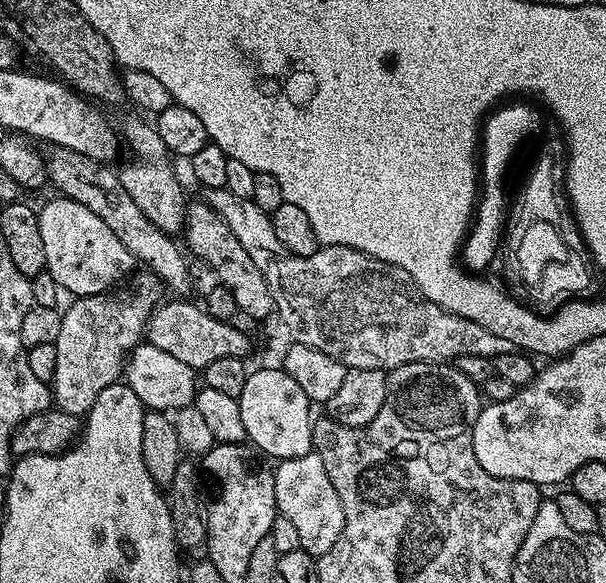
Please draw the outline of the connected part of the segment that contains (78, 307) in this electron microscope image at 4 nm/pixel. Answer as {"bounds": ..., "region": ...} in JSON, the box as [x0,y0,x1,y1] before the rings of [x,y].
{"bounds":[49,270,164,418],"region":[[[139,270],[126,283],[114,290],[92,292],[72,299],[75,301],[65,308],[61,322],[61,334],[57,334],[54,342],[57,362],[53,378],[49,381],[53,404],[58,411],[73,414],[77,418],[86,417],[87,411],[97,400],[97,394],[101,394],[105,386],[116,383],[124,375],[125,361],[138,344],[144,343],[147,323],[161,303],[159,295],[164,295],[164,292],[163,285],[152,272]]]}

